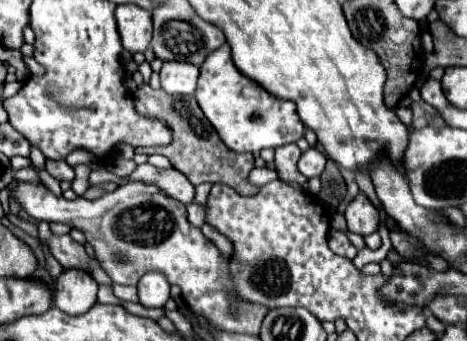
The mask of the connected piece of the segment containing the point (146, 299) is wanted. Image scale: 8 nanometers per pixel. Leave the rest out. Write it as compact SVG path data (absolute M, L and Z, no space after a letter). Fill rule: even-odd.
M146 273L138 283L140 305L144 307L164 307L170 297L170 285L162 273Z

